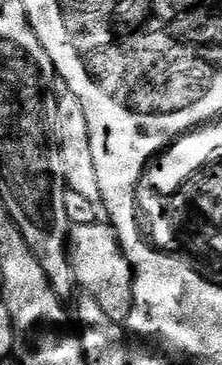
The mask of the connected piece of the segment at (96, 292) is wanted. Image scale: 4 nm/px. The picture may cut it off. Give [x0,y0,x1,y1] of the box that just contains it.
[69,223,133,322]

